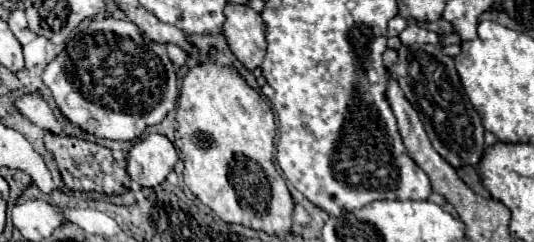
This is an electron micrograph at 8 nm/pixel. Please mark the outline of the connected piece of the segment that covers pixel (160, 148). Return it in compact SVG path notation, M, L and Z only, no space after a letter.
M149 134L133 144L127 160L127 172L131 180L139 186L155 188L167 180L179 158L173 144L165 136Z

